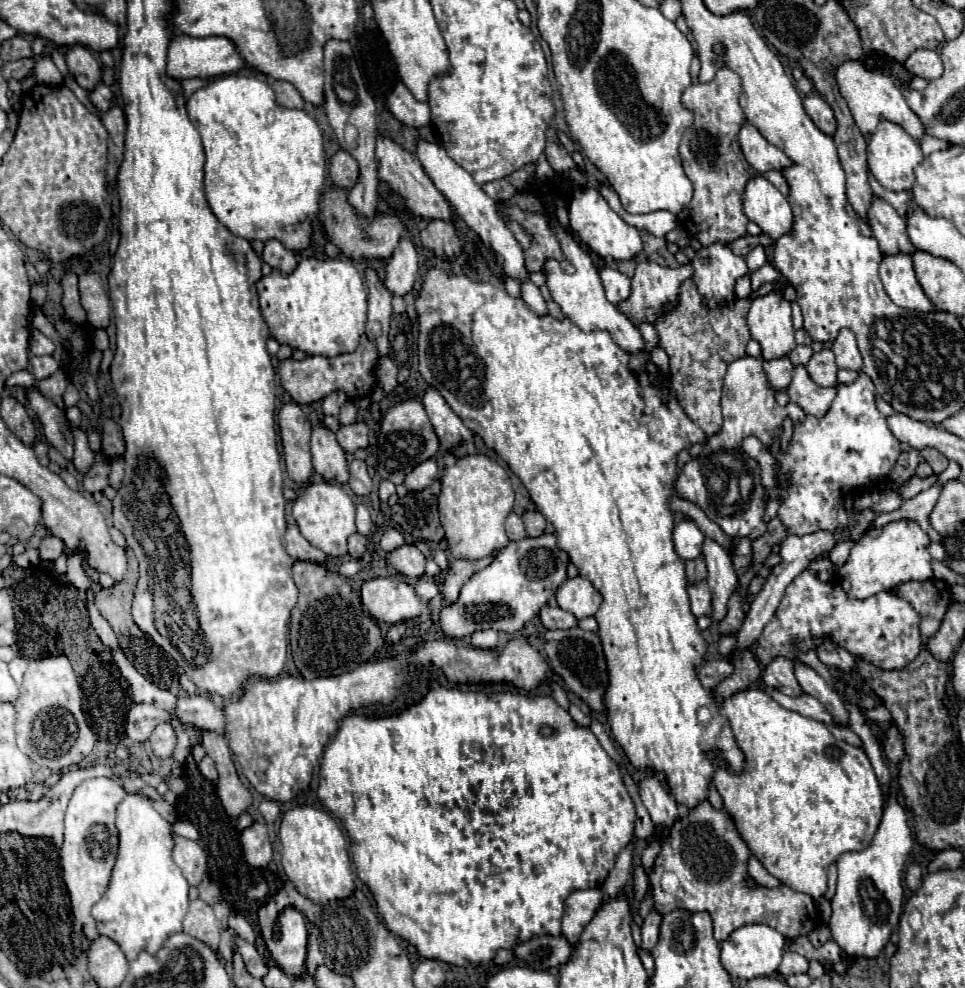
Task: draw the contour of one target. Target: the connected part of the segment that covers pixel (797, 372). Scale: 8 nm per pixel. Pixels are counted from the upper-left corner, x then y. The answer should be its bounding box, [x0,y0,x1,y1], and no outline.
[786,366,836,416]

